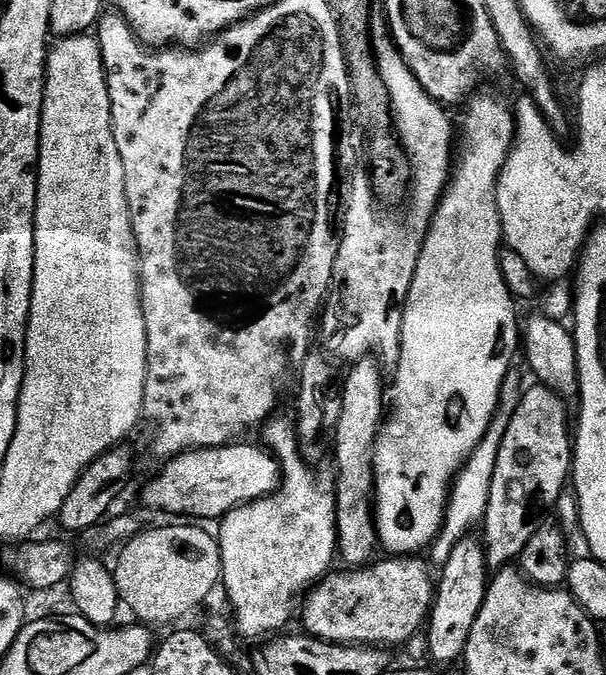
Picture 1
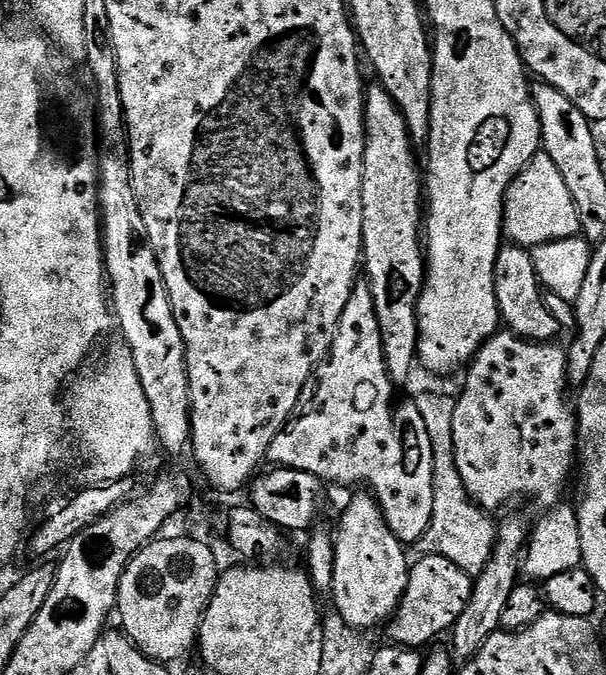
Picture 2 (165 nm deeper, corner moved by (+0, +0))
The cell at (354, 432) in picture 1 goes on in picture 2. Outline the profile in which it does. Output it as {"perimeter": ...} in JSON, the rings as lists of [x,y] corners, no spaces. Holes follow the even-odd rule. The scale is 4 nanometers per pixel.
{"perimeter":[[[356,496],[344,508],[340,525],[334,528],[334,586],[331,603],[340,612],[349,627],[376,628],[392,620],[407,587],[410,559],[404,553],[405,545],[393,534],[375,496]]]}

